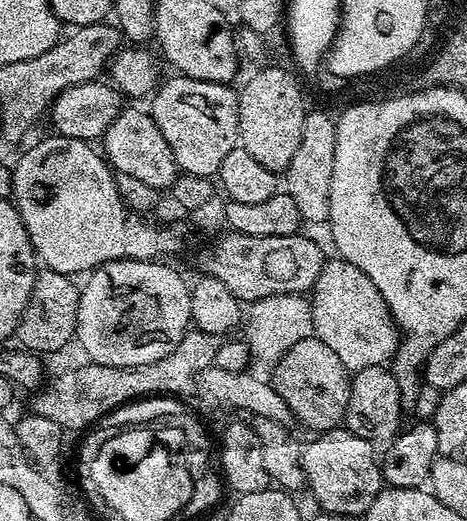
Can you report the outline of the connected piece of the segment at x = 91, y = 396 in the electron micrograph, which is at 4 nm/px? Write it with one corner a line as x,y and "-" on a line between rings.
187,330
172,354
156,362
148,362
148,366
116,368
82,362
79,368
70,368
51,380
49,377
33,393
34,401
31,402
29,411
40,418
49,418
64,430
70,431
71,428
72,431
81,433
97,425
103,416
115,412
123,404
131,404
133,400
144,400
147,396
186,398
199,383
202,371
213,365
218,346
219,341
208,333

